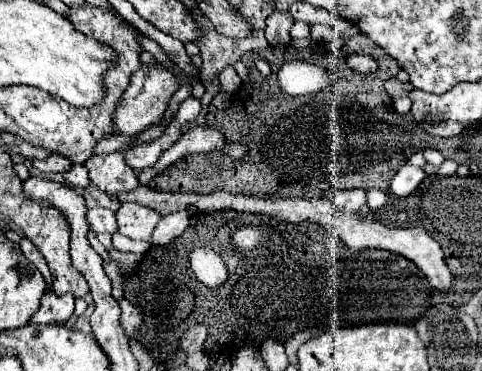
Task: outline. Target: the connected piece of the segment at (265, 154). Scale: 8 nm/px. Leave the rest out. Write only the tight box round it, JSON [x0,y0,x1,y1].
[150,28,434,198]

